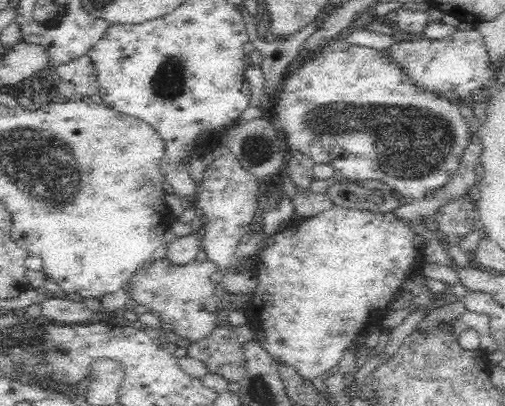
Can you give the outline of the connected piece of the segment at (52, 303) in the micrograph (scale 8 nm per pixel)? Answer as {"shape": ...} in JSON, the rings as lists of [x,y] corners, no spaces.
{"shape":[[[62,297],[46,298],[39,306],[40,315],[56,322],[66,322],[67,325],[87,324],[93,314],[83,303]]]}

